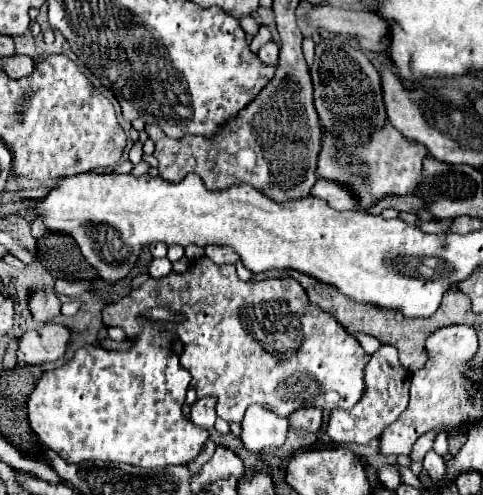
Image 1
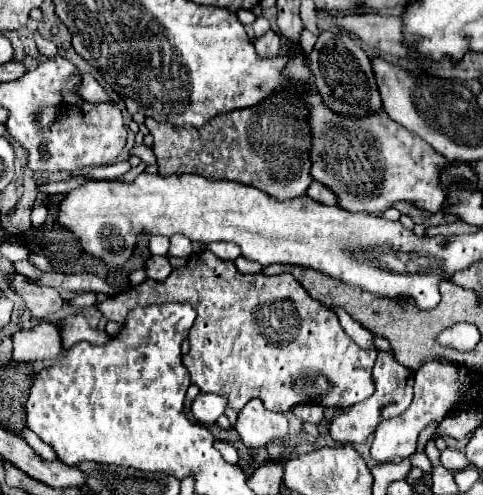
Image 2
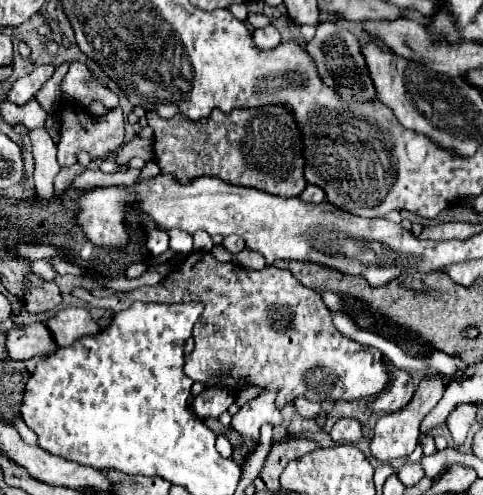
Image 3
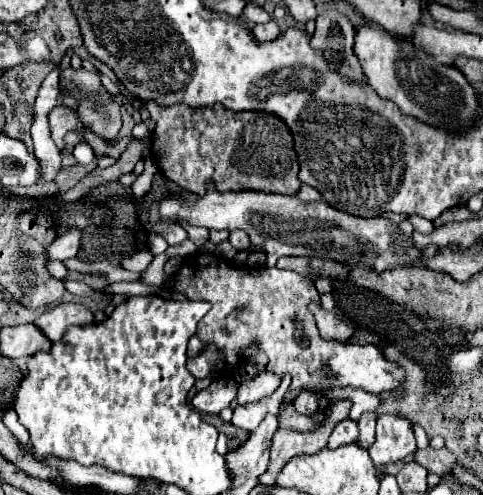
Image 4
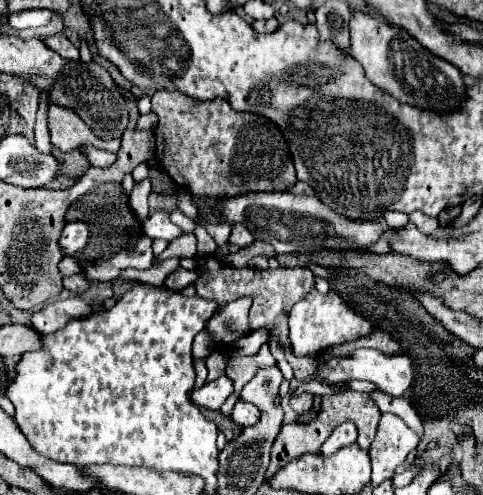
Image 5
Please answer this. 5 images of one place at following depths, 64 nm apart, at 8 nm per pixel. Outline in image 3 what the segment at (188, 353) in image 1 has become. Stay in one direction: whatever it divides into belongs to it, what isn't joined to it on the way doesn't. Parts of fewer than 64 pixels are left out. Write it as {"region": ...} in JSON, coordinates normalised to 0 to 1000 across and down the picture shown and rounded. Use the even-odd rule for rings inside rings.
{"region":[[[406,505],[398,509],[369,545],[352,549],[323,578],[294,578],[273,590],[232,594],[224,602],[195,602],[178,582],[153,582],[149,594],[166,606],[178,606],[190,618],[207,618],[232,626],[236,634],[261,626],[277,610],[418,610],[422,630],[414,646],[402,655],[402,687],[406,703],[385,723],[381,752],[406,768],[427,776],[431,784],[455,776],[460,756],[484,752],[491,760],[489,794],[518,776],[547,776],[555,788],[576,788],[571,820],[584,824],[592,812],[613,800],[638,800],[650,812],[667,812],[667,804],[683,800],[687,808],[758,808],[774,796],[787,796],[803,776],[803,747],[791,727],[787,707],[770,699],[749,699],[716,679],[708,679],[683,642],[675,614],[667,610],[658,590],[621,574],[596,545],[580,545],[571,537],[542,545],[509,545],[480,529],[455,529],[435,509]]]}

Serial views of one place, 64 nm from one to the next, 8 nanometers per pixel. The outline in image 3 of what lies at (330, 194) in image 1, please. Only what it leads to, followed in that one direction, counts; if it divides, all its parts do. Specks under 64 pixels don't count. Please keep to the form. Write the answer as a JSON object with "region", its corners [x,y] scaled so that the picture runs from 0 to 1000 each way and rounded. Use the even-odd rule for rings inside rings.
{"region":[[[642,372],[629,380],[629,388],[617,400],[625,400],[629,408],[671,408],[675,404],[671,384],[658,376],[642,376]]]}

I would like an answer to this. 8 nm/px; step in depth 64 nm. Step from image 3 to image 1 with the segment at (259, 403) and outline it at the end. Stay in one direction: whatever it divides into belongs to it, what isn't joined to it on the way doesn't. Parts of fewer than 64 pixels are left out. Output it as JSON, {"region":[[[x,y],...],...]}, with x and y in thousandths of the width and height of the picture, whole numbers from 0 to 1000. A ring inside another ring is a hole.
{"region":[[[522,816],[501,848],[497,889],[522,913],[563,913],[580,905],[592,889],[596,844],[571,840],[538,816]]]}

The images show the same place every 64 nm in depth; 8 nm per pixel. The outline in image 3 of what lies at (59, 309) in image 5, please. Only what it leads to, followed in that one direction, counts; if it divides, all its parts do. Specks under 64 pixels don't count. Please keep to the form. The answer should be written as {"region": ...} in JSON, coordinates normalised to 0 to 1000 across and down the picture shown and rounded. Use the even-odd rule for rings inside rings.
{"region":[[[128,622],[112,638],[104,638],[91,655],[99,659],[120,699],[141,699],[145,691],[170,679],[203,675],[207,663],[199,655],[182,655],[182,638],[186,634],[178,622]]]}

